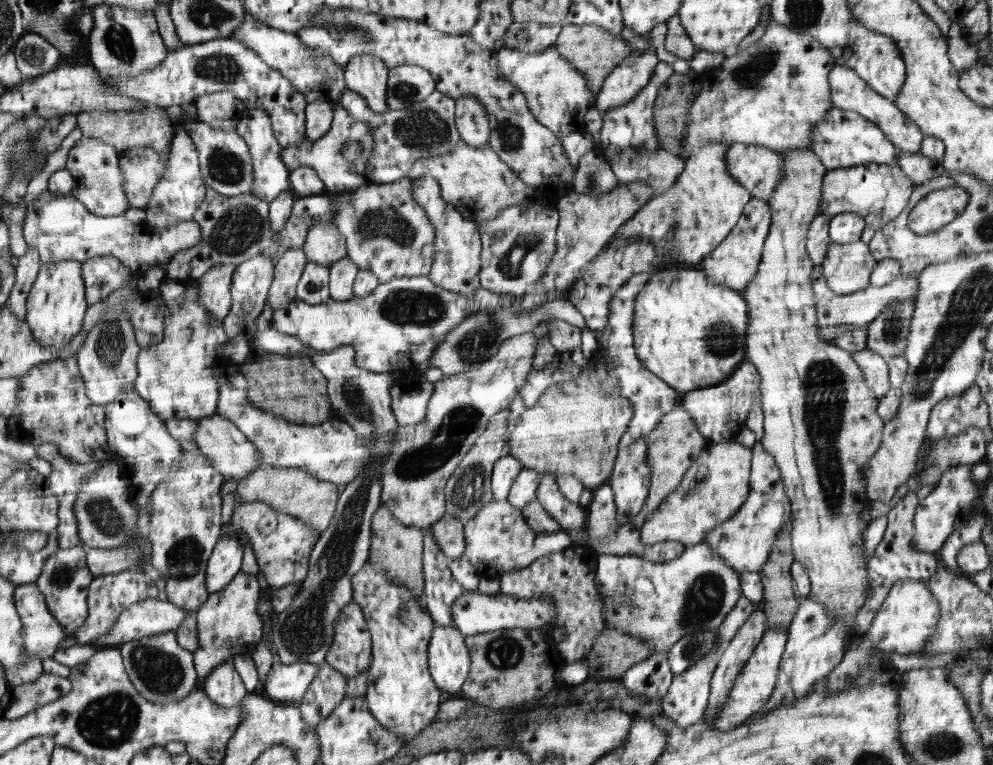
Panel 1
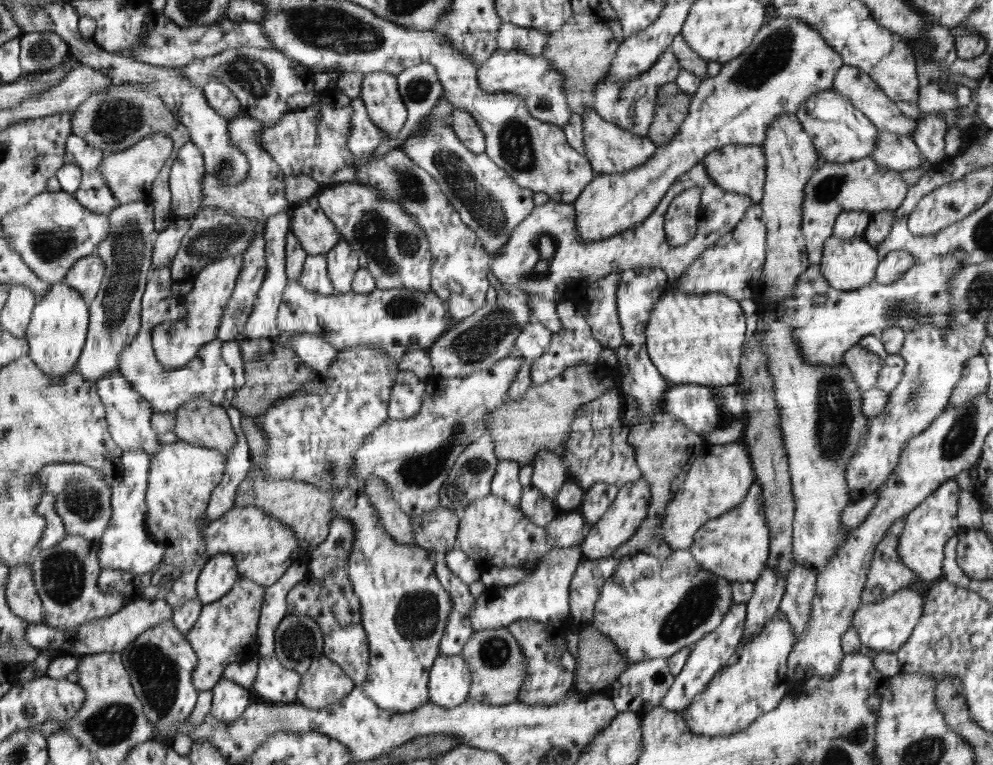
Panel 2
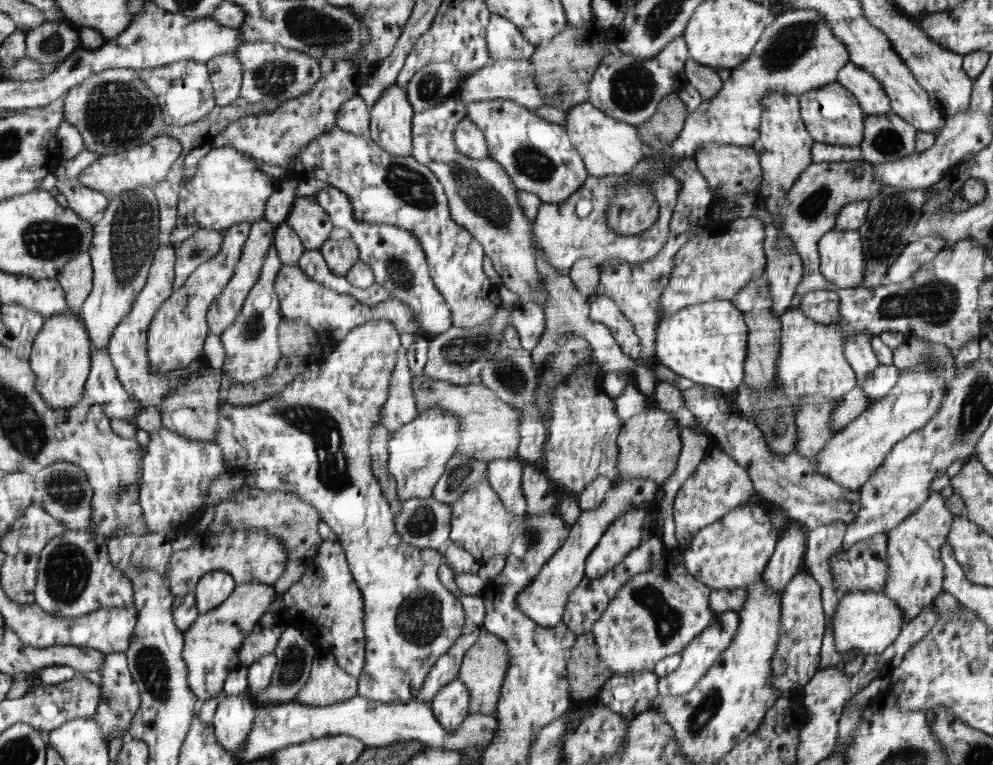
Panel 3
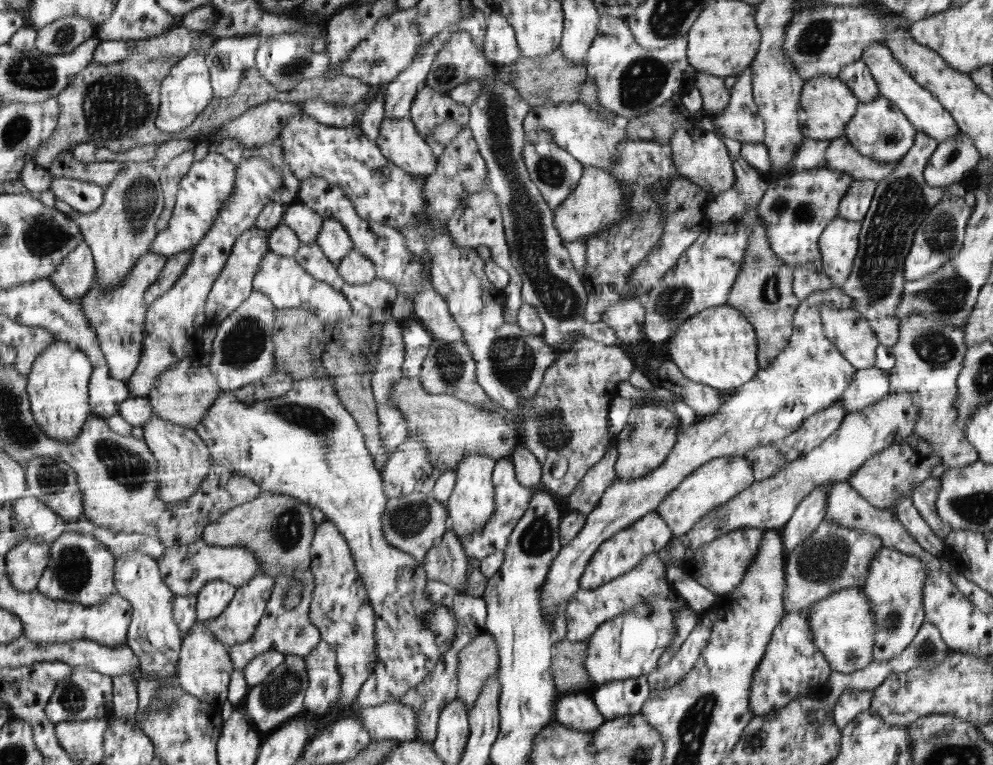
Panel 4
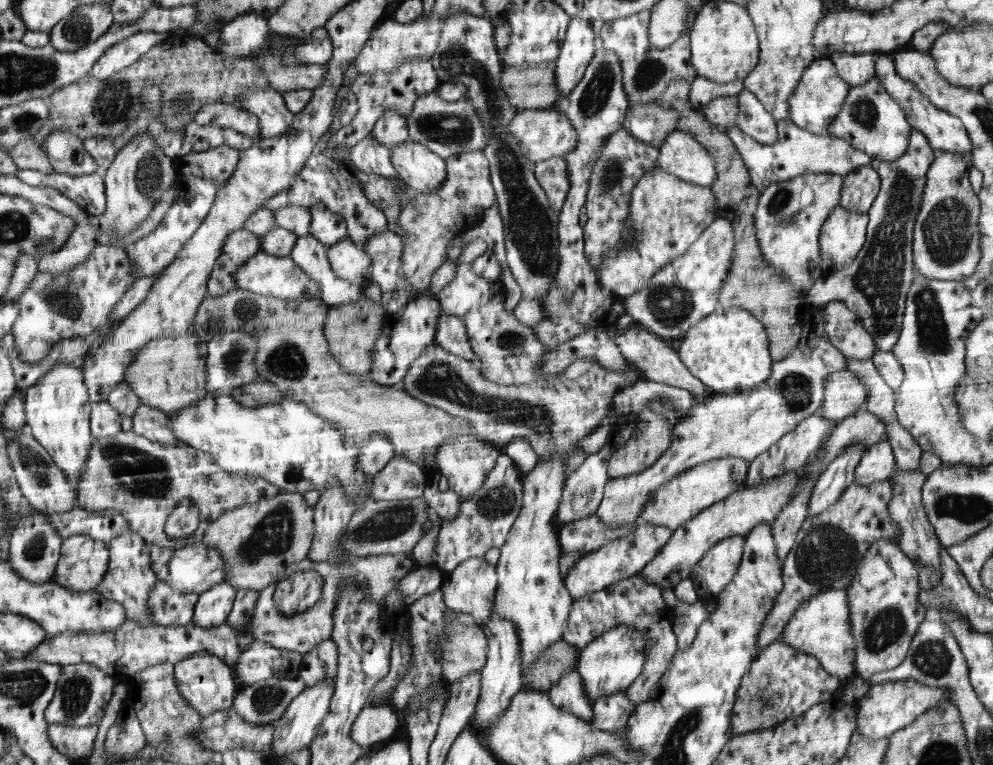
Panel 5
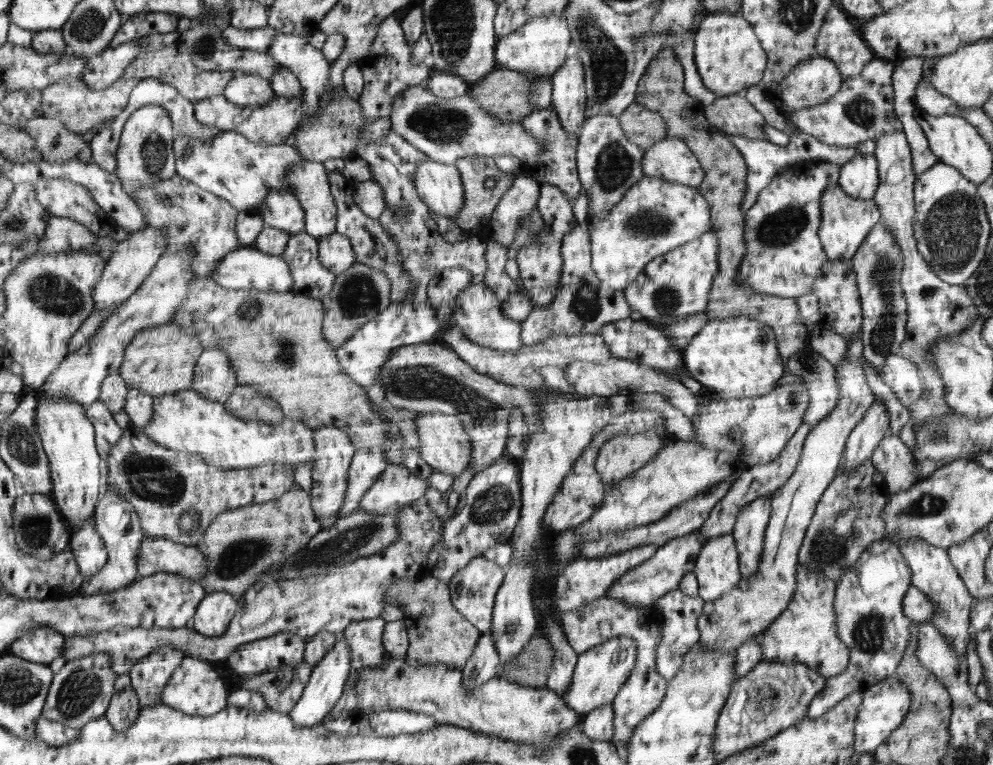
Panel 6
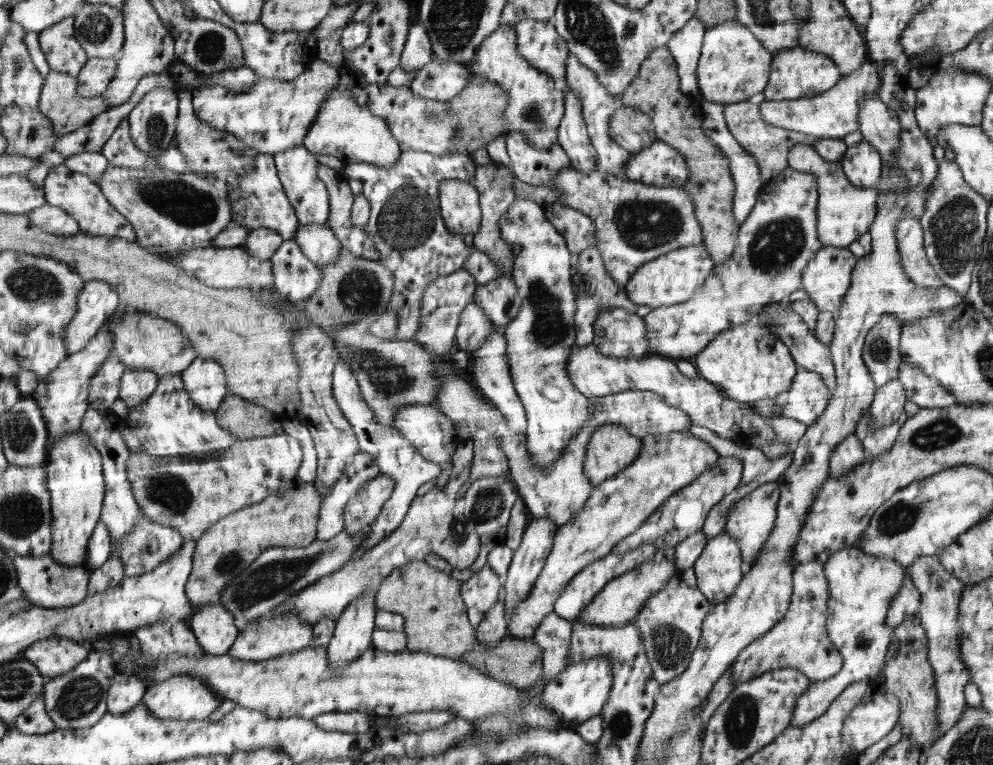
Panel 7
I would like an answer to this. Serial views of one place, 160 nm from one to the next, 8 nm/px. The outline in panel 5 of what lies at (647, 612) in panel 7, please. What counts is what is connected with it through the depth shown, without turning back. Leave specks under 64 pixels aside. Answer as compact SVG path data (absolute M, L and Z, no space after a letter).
M666 589L663 597L666 604L674 608L673 631L677 636L677 650L687 649L696 638L698 627L709 619L708 611L700 599L692 604L678 600L673 589Z

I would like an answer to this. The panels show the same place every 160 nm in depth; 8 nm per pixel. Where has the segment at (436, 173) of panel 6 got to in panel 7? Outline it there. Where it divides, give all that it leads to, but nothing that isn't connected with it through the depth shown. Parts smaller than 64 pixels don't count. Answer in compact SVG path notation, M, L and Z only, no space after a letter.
M448 179L440 189L441 211L447 228L462 240L465 234L474 236L483 224L478 189L458 179Z

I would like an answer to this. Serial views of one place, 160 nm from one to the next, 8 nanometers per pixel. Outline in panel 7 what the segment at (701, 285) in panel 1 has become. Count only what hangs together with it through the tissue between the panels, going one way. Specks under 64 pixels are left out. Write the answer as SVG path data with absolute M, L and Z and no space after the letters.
M756 319L719 332L693 361L699 376L719 387L727 398L747 404L785 397L797 373L797 364L788 347Z

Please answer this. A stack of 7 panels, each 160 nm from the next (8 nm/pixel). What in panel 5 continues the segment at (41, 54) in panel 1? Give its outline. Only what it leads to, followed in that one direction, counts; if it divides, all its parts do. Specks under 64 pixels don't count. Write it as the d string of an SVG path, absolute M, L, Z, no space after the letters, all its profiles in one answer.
M112 2L79 7L67 19L51 28L51 45L62 52L74 52L100 39L115 22Z

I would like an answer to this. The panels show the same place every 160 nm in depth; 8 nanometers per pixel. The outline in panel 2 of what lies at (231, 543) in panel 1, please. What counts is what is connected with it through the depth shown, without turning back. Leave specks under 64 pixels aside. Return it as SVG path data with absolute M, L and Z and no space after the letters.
M230 554L211 556L199 575L198 599L203 605L215 603L235 586L238 580L235 558Z

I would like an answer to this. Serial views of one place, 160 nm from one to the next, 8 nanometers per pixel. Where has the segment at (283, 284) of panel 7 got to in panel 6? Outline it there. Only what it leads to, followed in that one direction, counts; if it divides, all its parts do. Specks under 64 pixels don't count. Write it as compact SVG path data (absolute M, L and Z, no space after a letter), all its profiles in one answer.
M308 233L290 235L282 257L291 267L295 284L292 292L315 299L328 296L335 284L335 273L319 259L319 241Z

